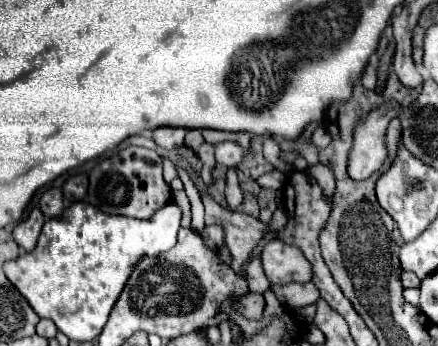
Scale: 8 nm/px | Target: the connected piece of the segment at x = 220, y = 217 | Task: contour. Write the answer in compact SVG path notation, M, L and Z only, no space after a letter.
M202 192L202 202L206 208L206 226L208 224L222 224L224 226L226 246L232 254L230 268L240 276L244 274L246 258L250 258L252 250L262 240L262 232L268 232L268 230L280 232L288 222L288 214L282 206L274 212L272 222L268 226L264 226L260 220L256 220L248 214L220 206L208 192Z

